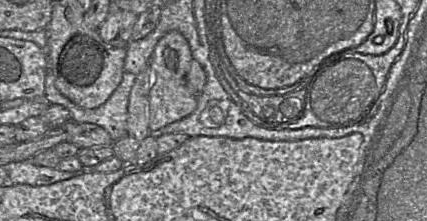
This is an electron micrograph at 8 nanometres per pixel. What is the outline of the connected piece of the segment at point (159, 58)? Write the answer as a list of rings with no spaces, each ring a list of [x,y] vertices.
[[[176,30],[166,33],[156,44],[149,62],[152,70],[148,104],[150,132],[159,131],[166,125],[187,117],[196,109],[198,95],[192,94],[186,85],[186,74],[192,59],[188,41]]]

